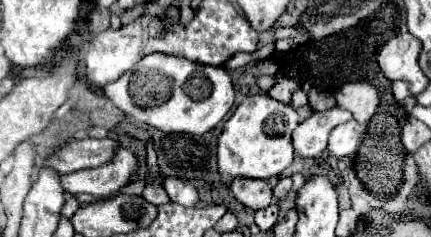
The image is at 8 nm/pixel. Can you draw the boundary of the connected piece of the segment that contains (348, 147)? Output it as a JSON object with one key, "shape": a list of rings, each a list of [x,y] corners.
{"shape":[[[346,122],[346,124],[336,126],[330,132],[328,150],[336,158],[348,158],[348,156],[352,156],[358,150],[358,130],[356,130],[356,122]]]}

